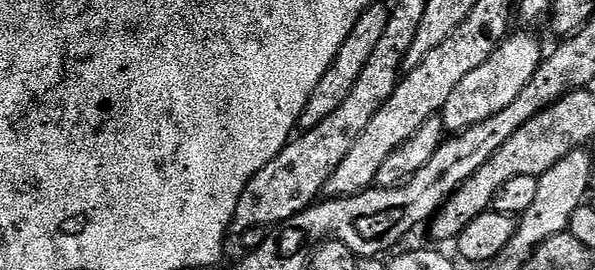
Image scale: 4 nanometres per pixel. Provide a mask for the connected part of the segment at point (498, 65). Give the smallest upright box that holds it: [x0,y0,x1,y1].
[440,33,544,132]

